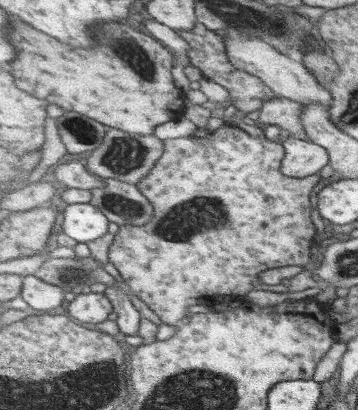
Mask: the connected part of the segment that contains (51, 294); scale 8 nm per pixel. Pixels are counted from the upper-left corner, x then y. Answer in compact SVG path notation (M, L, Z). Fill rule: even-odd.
M32 274L25 277L20 297L28 308L47 313L50 309L59 309L63 305L63 299L68 299L69 295L62 287L47 283Z

